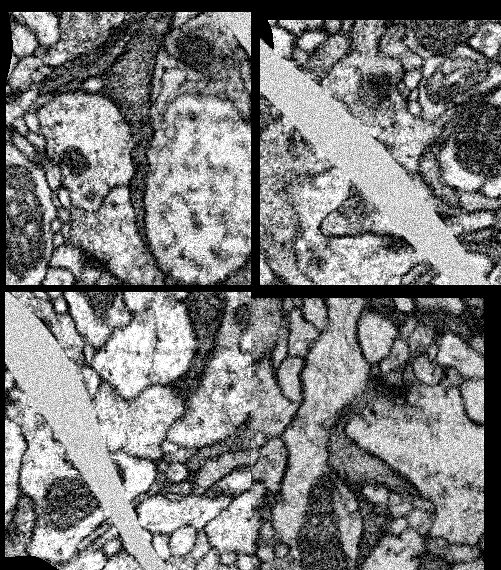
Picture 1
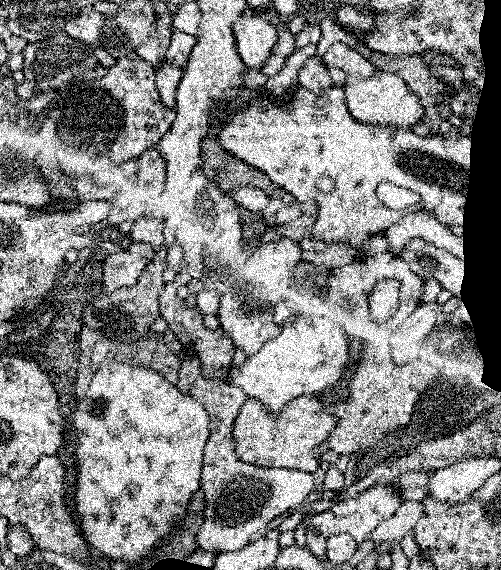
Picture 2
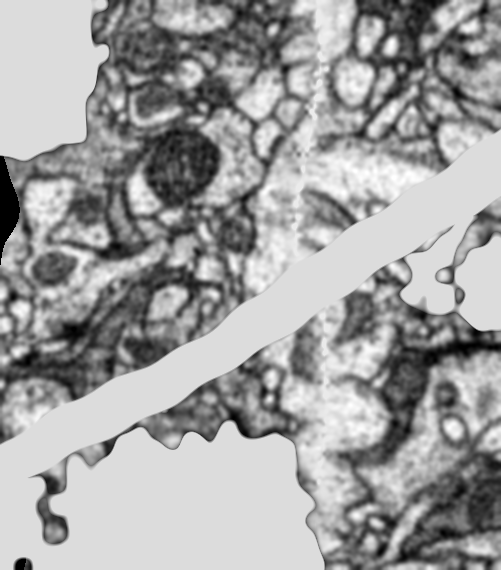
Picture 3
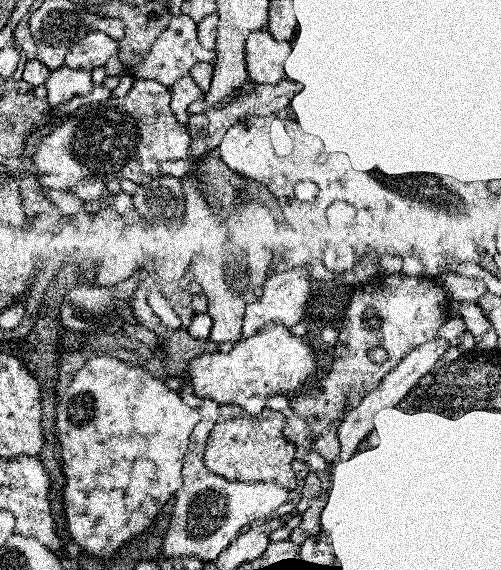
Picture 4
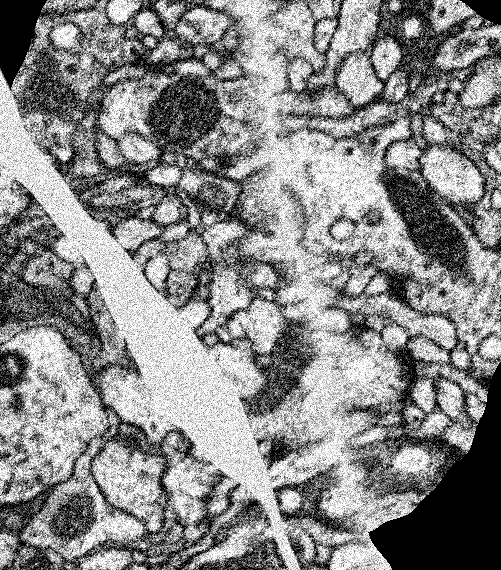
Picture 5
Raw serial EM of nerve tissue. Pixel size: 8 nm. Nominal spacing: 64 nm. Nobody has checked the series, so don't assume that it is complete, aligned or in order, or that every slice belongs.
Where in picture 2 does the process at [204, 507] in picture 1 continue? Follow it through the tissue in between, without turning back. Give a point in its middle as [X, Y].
[359, 516]

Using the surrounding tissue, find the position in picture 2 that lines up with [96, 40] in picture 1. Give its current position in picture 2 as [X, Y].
[32, 304]

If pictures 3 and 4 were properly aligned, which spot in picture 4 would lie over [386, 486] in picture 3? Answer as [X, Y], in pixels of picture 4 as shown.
[323, 423]

